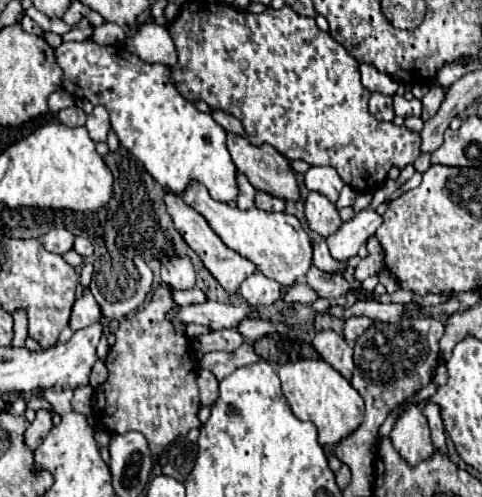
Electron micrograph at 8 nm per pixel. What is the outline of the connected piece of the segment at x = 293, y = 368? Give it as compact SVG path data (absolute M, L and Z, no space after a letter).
M300 358L295 362L288 362L278 370L278 376L282 382L282 392L294 416L304 422L308 420L316 424L320 446L332 446L340 442L362 424L364 400L352 388L352 384L332 366L324 364L324 360Z

